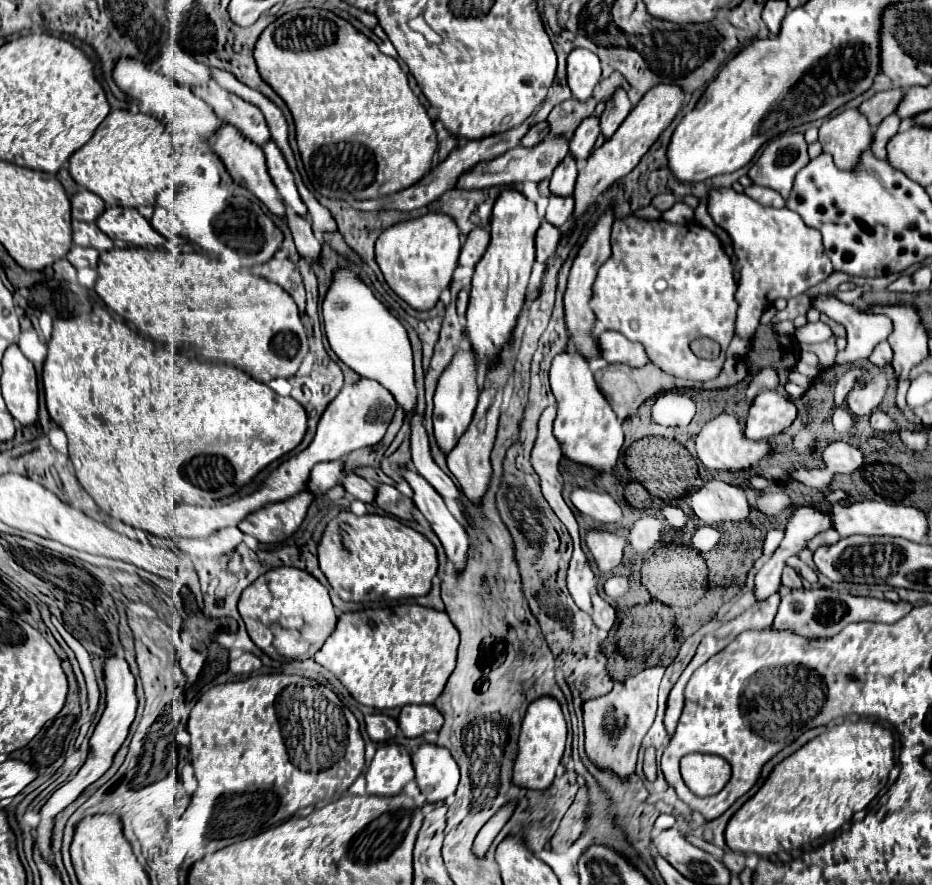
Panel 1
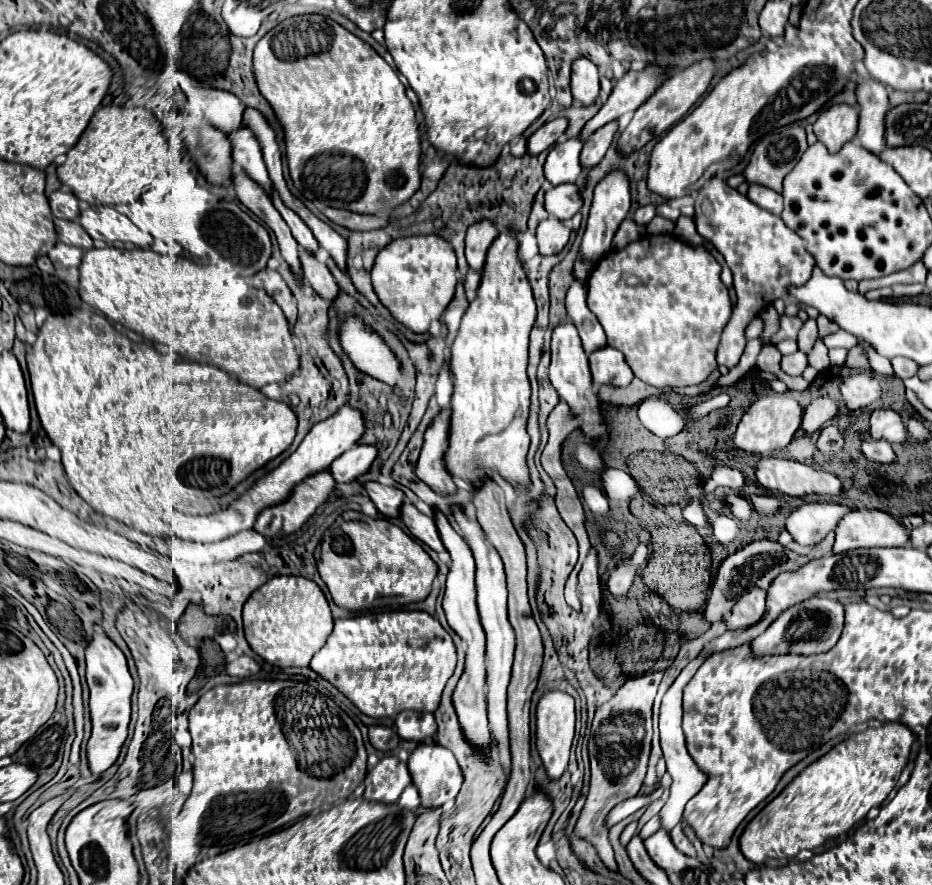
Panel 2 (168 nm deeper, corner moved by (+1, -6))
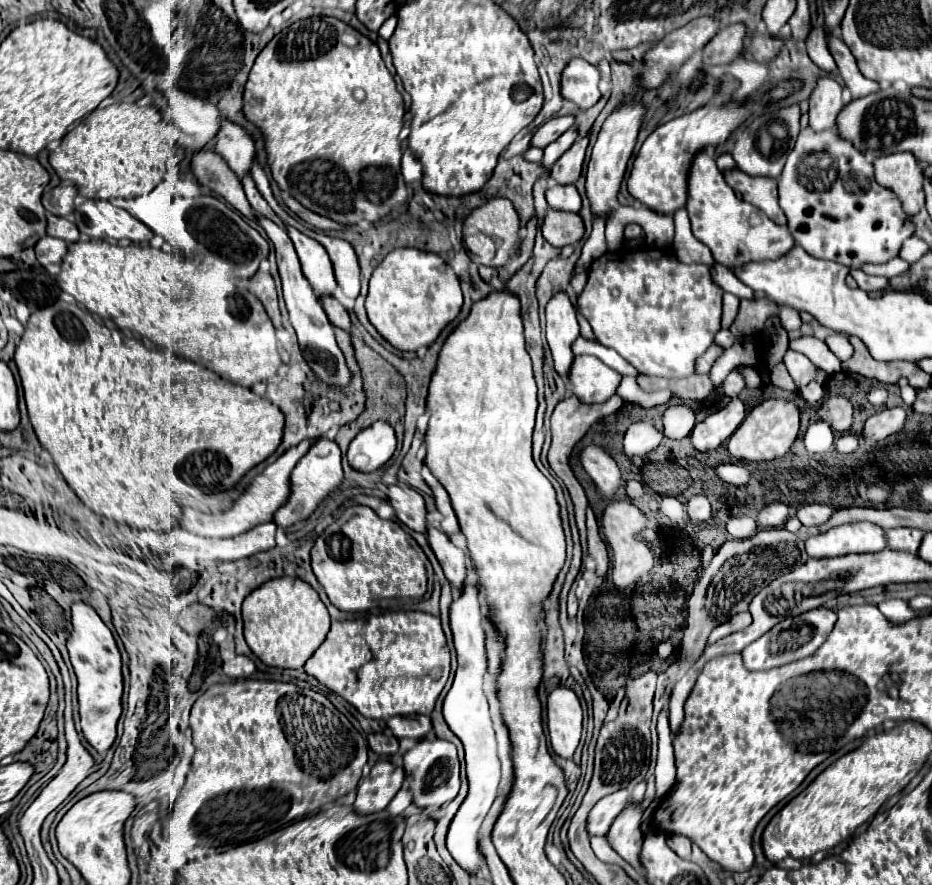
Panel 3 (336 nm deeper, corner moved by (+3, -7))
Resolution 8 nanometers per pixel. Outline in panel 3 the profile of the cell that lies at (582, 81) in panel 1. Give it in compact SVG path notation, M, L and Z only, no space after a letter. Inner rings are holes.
M572 58L562 72L562 96L582 110L594 106L600 100L598 68L582 58Z

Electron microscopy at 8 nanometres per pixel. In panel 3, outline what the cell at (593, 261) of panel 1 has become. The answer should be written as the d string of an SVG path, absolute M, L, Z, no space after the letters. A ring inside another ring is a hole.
M638 102L624 104L606 118L606 122L598 134L598 140L592 148L592 156L590 156L590 164L588 164L588 174L586 174L586 194L592 204L594 218L608 220L612 216L610 202L618 200L618 192L620 192L634 144L636 144L636 136L638 136L642 118L644 118L644 108Z

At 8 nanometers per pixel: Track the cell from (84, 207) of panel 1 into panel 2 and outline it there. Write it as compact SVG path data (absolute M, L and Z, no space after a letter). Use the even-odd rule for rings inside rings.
M54 191L48 197L52 215L58 219L78 219L80 215L80 207L78 207L78 199L74 193L70 191Z

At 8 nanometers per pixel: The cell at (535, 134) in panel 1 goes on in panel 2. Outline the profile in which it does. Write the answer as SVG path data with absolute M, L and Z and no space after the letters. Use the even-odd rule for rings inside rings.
M558 117L558 119L552 119L552 121L544 123L528 139L528 153L536 155L536 153L542 153L544 149L550 149L558 139L562 139L566 127L568 127L568 119L564 119L564 117Z

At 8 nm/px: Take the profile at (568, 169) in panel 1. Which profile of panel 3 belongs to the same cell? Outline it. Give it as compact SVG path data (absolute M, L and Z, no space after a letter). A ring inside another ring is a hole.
M572 126L572 128L568 128L558 140L554 140L552 144L548 144L546 146L546 150L544 150L544 158L542 158L542 164L544 164L544 168L550 172L550 166L554 166L554 162L574 144L574 140L576 140L576 136L578 136L578 132L576 132L576 126Z

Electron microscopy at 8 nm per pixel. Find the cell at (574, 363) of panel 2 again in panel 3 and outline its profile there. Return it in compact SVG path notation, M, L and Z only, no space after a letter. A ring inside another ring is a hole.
M566 292L552 296L546 306L546 340L552 350L554 370L558 376L568 378L574 364L572 344L580 336L580 326L574 314L574 306Z

